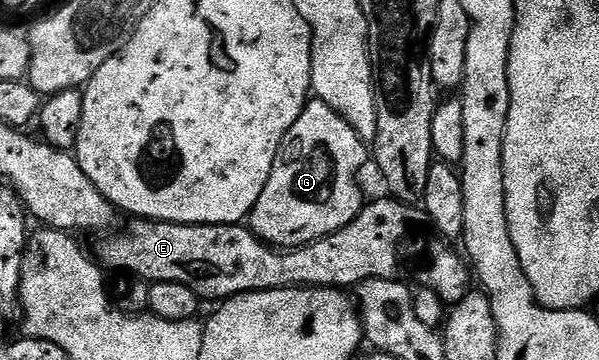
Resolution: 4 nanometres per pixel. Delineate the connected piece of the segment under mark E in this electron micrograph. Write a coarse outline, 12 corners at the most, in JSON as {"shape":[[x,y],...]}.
{"shape":[[364,203],[286,250],[243,224],[139,218],[98,259],[203,302],[406,278],[444,305],[468,261],[418,207]]}

